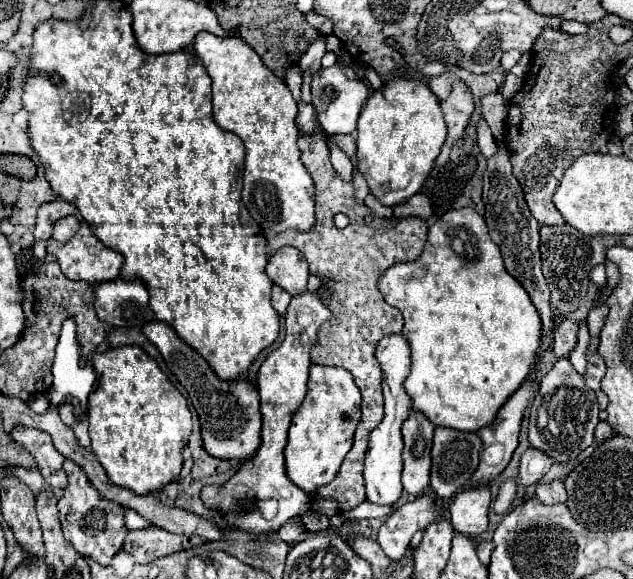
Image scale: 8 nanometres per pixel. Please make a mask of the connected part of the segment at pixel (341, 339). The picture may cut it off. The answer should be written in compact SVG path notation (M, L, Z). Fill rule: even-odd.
M316 120L312 134L302 132L298 138L298 148L302 154L302 164L310 172L316 186L316 222L308 232L300 230L284 230L276 234L274 230L266 230L264 236L268 240L270 250L278 250L282 246L298 248L308 264L310 272L322 278L322 298L332 310L332 318L320 328L318 344L312 348L312 362L324 366L340 366L352 372L356 386L362 392L362 418L354 434L354 444L346 454L336 478L318 488L312 498L334 498L342 512L356 508L366 500L364 492L364 454L368 448L368 436L376 424L380 424L384 416L384 398L382 398L382 368L374 356L376 344L386 334L400 334L404 318L398 308L386 304L382 292L378 290L378 280L386 272L386 266L394 266L398 262L414 262L424 252L428 224L422 218L376 218L368 206L358 204L354 200L352 182L342 182L330 162L328 136ZM344 212L350 222L346 228L334 226L334 216Z

